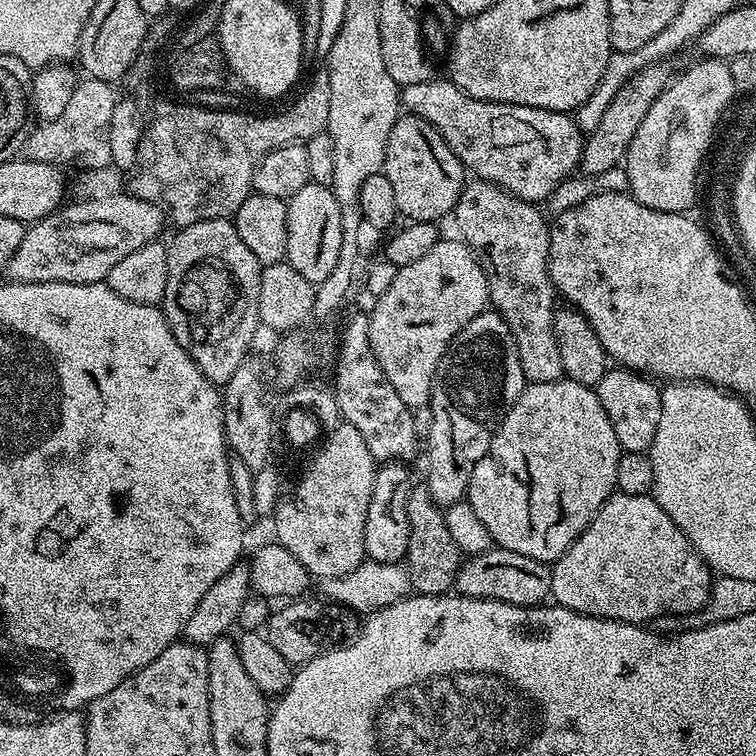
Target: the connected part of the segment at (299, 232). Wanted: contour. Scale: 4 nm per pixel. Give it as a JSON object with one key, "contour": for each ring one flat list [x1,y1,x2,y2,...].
{"contour":[[310,182,286,203,286,262,311,284,320,284,322,278,334,274,338,250,342,250,342,210,338,210,338,198,334,198,329,185]]}

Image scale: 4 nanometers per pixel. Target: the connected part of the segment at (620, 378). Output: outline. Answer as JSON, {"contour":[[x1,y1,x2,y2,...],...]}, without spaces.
{"contour":[[612,366,606,374,602,374,594,391,598,402,602,402,602,410,606,410,606,418,610,418,610,426,614,426,614,438,618,438,621,449,626,452,648,452,654,442,654,434,658,434,658,422,662,419,661,385,655,379,633,372,630,368]]}

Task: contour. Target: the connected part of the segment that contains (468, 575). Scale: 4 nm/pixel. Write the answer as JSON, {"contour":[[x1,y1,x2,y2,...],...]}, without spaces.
{"contour":[[493,546,488,552,467,557,461,563,456,575,455,591,470,598,534,608,543,605,552,595,552,570,543,560,526,558,526,554,514,554,514,550]]}

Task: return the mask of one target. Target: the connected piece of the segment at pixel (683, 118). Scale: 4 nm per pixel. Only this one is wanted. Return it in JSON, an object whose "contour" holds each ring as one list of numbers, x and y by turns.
{"contour":[[700,58,698,60,697,64,690,65,680,77,677,75,650,106,622,161,622,167,628,175,627,191,642,206,650,206,659,212,684,214,695,202,696,179,700,176,704,155,707,154,708,147,713,147,718,129,721,127,720,119,723,118,724,111,729,111,733,103,732,95,738,92,738,85,736,79,732,77,731,67,723,59]]}

